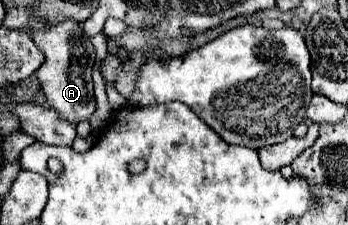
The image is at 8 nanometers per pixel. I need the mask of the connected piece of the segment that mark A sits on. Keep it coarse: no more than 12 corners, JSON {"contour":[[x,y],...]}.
{"contour":[[82,24],[32,30],[36,76],[74,124],[96,110],[96,50]]}

